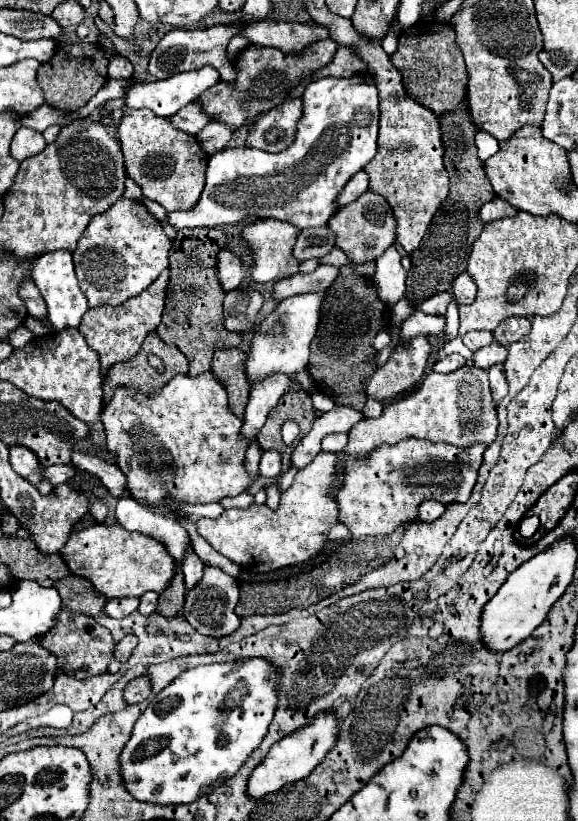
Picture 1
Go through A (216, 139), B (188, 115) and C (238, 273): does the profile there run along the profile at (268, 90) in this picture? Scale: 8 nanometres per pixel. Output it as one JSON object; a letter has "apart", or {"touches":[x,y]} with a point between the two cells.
{"A":{"touches":[224,123]},"B":{"touches":[204,110]},"C":"apart"}

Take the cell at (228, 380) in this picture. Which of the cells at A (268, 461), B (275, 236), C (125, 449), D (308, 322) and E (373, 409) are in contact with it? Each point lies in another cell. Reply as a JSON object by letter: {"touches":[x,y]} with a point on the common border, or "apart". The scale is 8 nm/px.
{"A":"apart","B":"apart","C":{"touches":[226,394]},"D":{"touches":[245,371]},"E":"apart"}

